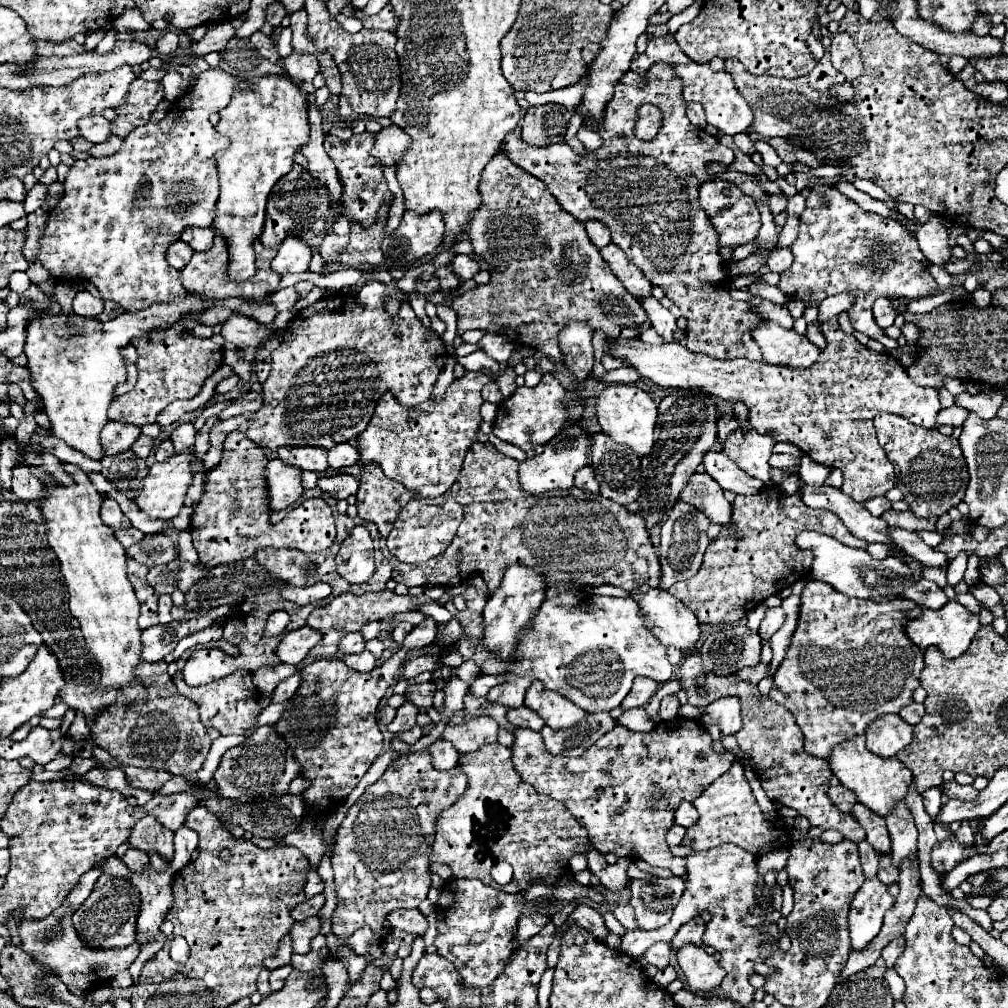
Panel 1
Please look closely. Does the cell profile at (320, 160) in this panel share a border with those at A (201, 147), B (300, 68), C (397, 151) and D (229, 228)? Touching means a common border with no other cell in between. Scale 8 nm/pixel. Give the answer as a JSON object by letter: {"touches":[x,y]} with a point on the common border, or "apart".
{"A":"apart","B":"apart","C":"apart","D":{"touches":[307,124]}}

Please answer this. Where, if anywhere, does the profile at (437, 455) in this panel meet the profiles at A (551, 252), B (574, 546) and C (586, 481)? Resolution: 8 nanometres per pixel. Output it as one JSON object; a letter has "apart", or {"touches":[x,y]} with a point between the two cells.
{"A":"apart","B":{"touches":[464,457]},"C":"apart"}

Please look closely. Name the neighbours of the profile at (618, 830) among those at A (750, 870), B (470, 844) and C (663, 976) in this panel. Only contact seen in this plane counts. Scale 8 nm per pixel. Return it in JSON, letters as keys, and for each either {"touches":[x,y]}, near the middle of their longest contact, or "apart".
{"A":{"touches":[685,867]},"B":{"touches":[548,796]},"C":"apart"}

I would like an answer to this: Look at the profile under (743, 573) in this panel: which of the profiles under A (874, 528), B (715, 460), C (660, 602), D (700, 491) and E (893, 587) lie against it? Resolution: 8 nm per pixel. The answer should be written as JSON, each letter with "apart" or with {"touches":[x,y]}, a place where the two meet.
{"A":{"touches":[837,517]},"B":{"touches":[750,494]},"C":{"touches":[684,605]},"D":{"touches":[730,517]},"E":{"touches":[812,549]}}

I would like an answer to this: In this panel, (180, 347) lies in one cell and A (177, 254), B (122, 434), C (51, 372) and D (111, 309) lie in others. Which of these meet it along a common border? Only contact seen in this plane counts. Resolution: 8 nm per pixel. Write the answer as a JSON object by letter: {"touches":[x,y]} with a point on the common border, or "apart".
{"A":"apart","B":{"touches":[125,422]},"C":{"touches":[149,331]},"D":"apart"}

